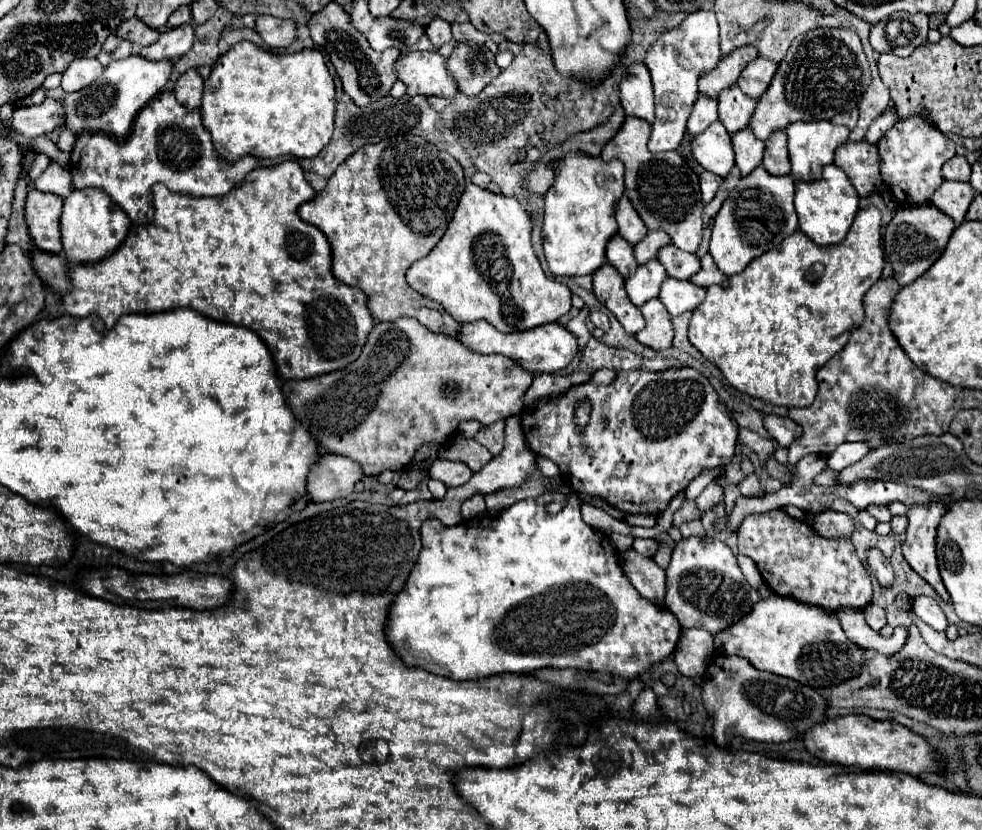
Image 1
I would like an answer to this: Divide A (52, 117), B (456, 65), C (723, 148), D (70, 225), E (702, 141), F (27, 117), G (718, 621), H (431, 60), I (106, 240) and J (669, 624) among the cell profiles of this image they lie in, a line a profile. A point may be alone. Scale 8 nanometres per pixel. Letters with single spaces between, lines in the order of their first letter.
A F
B
C E
D I
G
H
J

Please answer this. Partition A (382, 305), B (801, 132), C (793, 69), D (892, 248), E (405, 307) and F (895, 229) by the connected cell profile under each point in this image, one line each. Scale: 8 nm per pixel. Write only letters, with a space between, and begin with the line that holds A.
A E
B
C
D F

